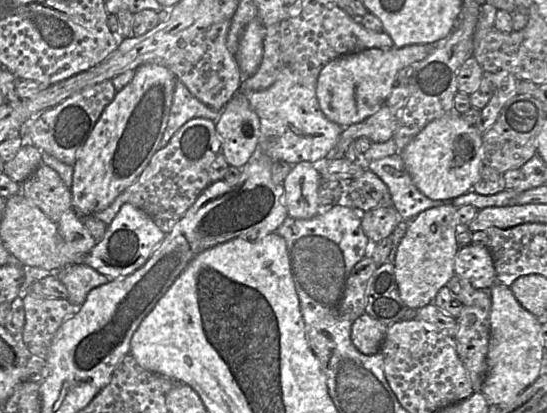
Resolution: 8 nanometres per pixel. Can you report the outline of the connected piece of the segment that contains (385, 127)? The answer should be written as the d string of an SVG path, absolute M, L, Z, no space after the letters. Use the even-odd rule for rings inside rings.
M386 104L373 115L359 123L352 124L342 131L336 145L325 159L344 158L348 146L360 137L367 137L373 143L383 143L393 138L397 127L396 113Z

